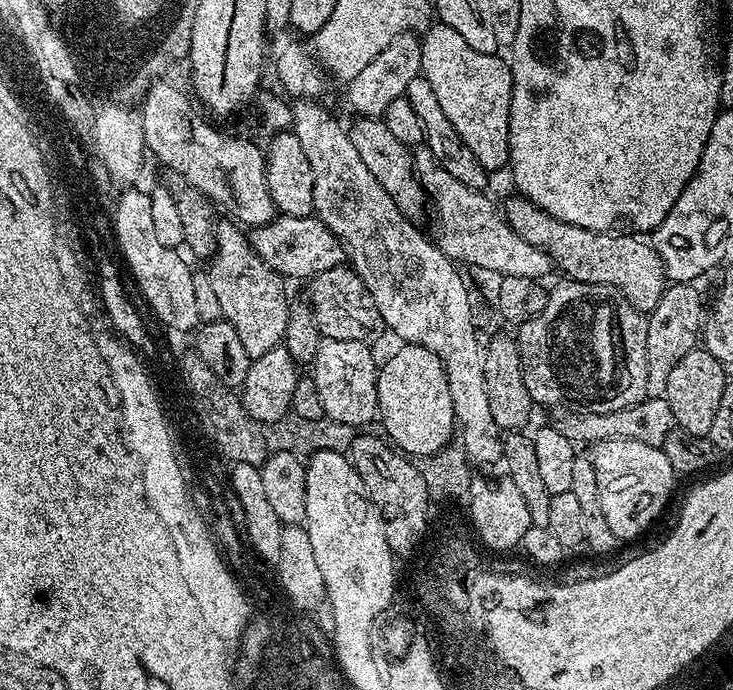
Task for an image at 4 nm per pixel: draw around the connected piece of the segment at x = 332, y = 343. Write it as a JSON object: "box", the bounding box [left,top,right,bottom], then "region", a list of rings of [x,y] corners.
{"box":[310,339,378,430],"region":[[[321,339],[318,346],[318,354],[312,359],[310,365],[310,378],[314,386],[318,386],[318,398],[322,398],[322,410],[325,417],[336,423],[344,423],[355,430],[363,424],[375,421],[378,416],[378,390],[376,389],[376,373],[378,371],[378,360],[372,357],[372,352],[363,340],[358,342],[342,342],[341,340]]]}

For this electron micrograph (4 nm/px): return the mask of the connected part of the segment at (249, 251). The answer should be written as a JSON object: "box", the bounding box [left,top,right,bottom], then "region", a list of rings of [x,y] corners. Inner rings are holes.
{"box":[206,219,290,358],"region":[[[225,219],[217,223],[216,250],[206,271],[210,278],[210,286],[214,286],[214,294],[218,294],[221,317],[227,320],[230,326],[234,326],[234,330],[238,332],[238,342],[242,342],[246,354],[255,358],[266,354],[283,341],[290,299],[288,300],[287,294],[284,293],[285,281],[262,262],[262,258],[252,249],[249,237],[240,233],[241,225],[231,219]]]}

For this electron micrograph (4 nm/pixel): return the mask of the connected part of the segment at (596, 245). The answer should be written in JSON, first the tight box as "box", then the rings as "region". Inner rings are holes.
{"box":[502,194,666,314],"region":[[[512,194],[502,204],[502,215],[514,234],[518,234],[518,238],[530,242],[530,246],[547,254],[553,265],[565,272],[563,275],[567,279],[574,280],[577,284],[599,284],[615,290],[639,312],[645,314],[658,306],[666,287],[664,263],[647,239],[636,234],[591,232],[585,228],[570,226],[546,214],[519,194]]]}

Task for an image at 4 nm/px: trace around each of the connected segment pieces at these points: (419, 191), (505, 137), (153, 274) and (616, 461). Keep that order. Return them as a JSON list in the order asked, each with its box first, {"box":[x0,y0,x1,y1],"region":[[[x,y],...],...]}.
[{"box":[347,118,426,225],"region":[[[356,118],[352,128],[347,129],[347,134],[350,142],[354,144],[354,150],[358,150],[358,158],[366,162],[366,170],[370,170],[370,174],[378,178],[382,190],[390,194],[394,206],[398,206],[402,215],[411,220],[413,224],[423,225],[426,193],[423,183],[418,179],[418,172],[416,176],[415,170],[412,169],[411,154],[413,153],[410,148],[394,138],[394,135],[390,134],[387,126],[384,125],[383,119],[380,118]]]},{"box":[419,23,512,174],"region":[[[433,23],[428,31],[419,37],[420,70],[430,82],[434,95],[438,97],[438,106],[442,106],[442,114],[450,122],[458,134],[458,138],[474,154],[485,172],[495,174],[499,168],[508,168],[510,154],[510,102],[512,101],[512,65],[500,54],[482,54],[466,46],[460,34],[450,30],[445,24]]]},{"box":[110,190,201,332],"region":[[[124,190],[116,200],[116,213],[110,216],[112,228],[116,231],[116,244],[120,247],[120,252],[124,255],[124,260],[128,263],[128,268],[132,271],[132,276],[136,279],[136,284],[140,287],[140,292],[144,295],[146,303],[152,307],[152,312],[168,328],[173,328],[176,332],[184,332],[187,328],[195,329],[201,323],[198,314],[198,302],[194,302],[194,272],[188,269],[188,264],[179,255],[179,251],[162,246],[158,242],[157,235],[154,234],[153,215],[151,213],[152,197],[147,191],[132,192],[136,190]]]},{"box":[590,442,678,541],"region":[[[602,442],[591,449],[590,459],[598,474],[598,494],[606,526],[614,530],[617,541],[640,536],[660,516],[672,496],[678,474],[670,466],[663,448],[646,446],[646,442]]]}]

